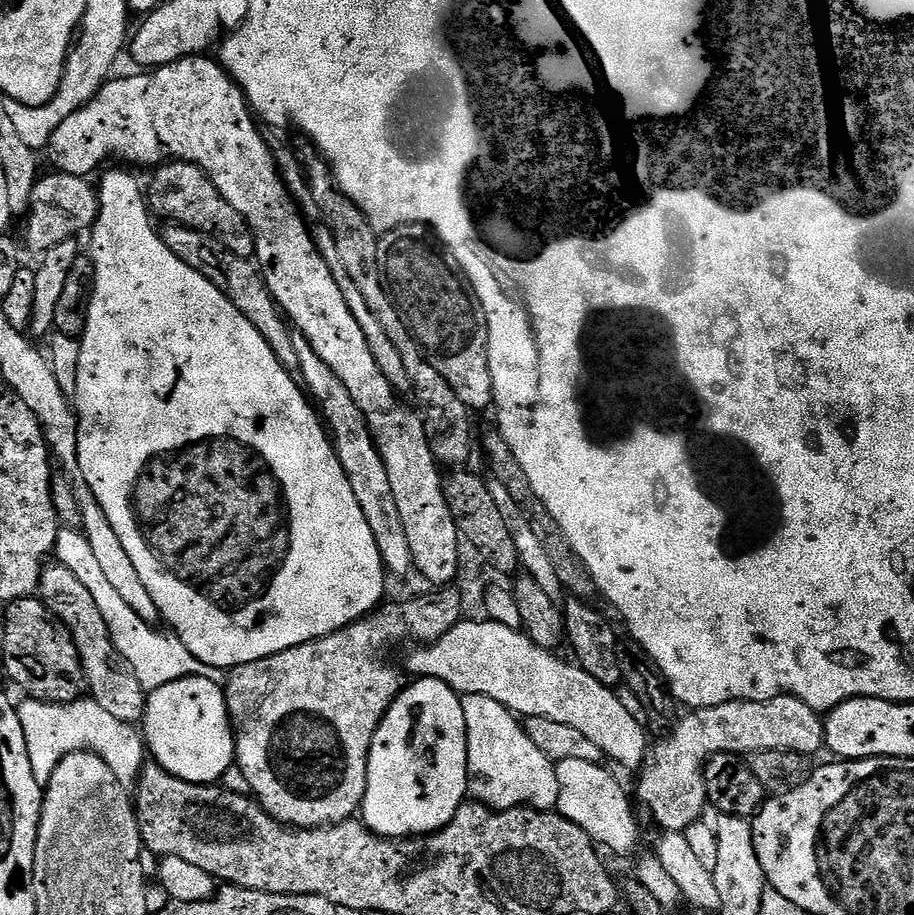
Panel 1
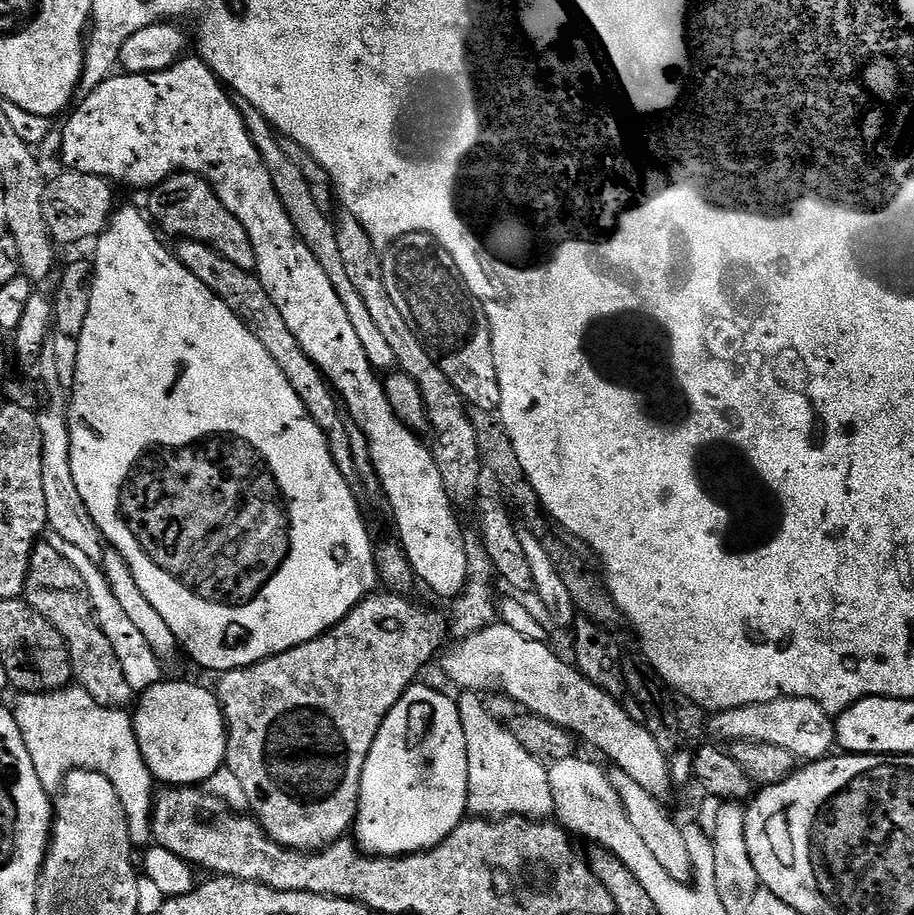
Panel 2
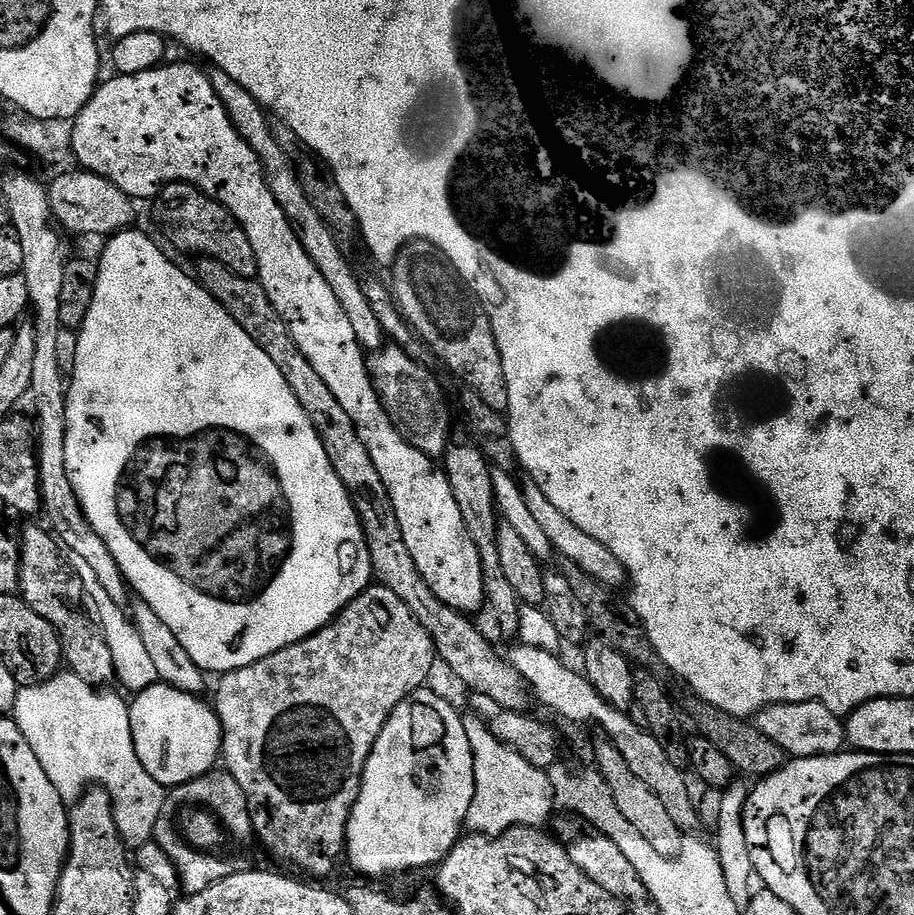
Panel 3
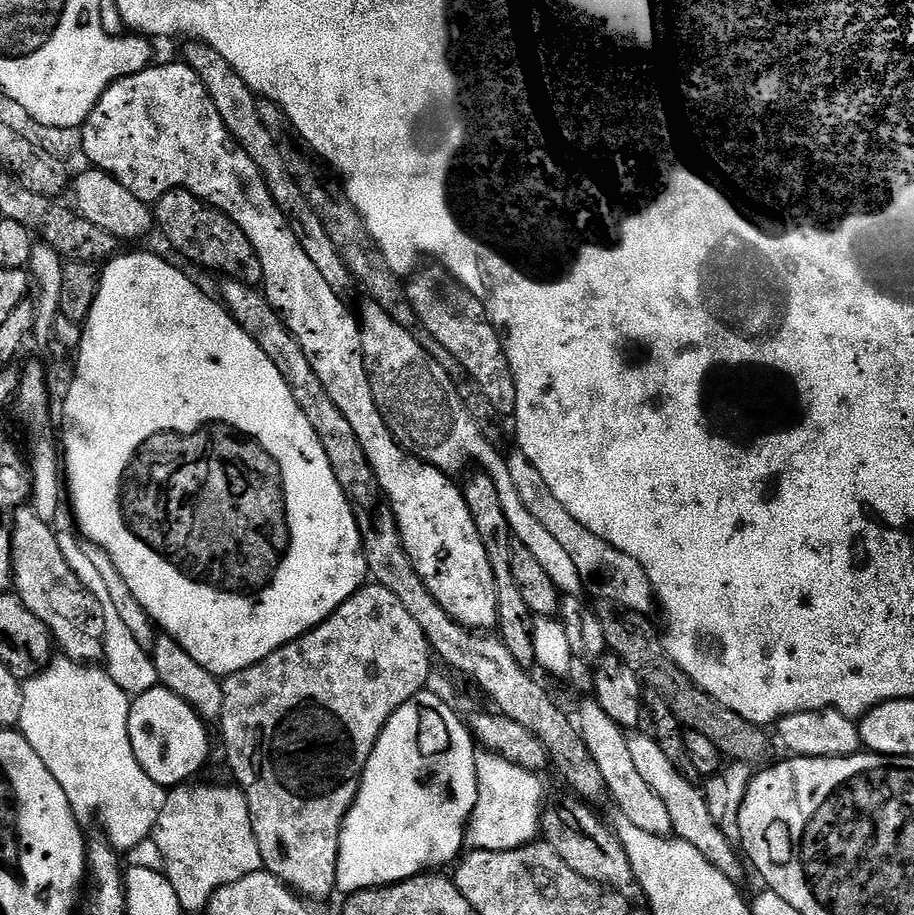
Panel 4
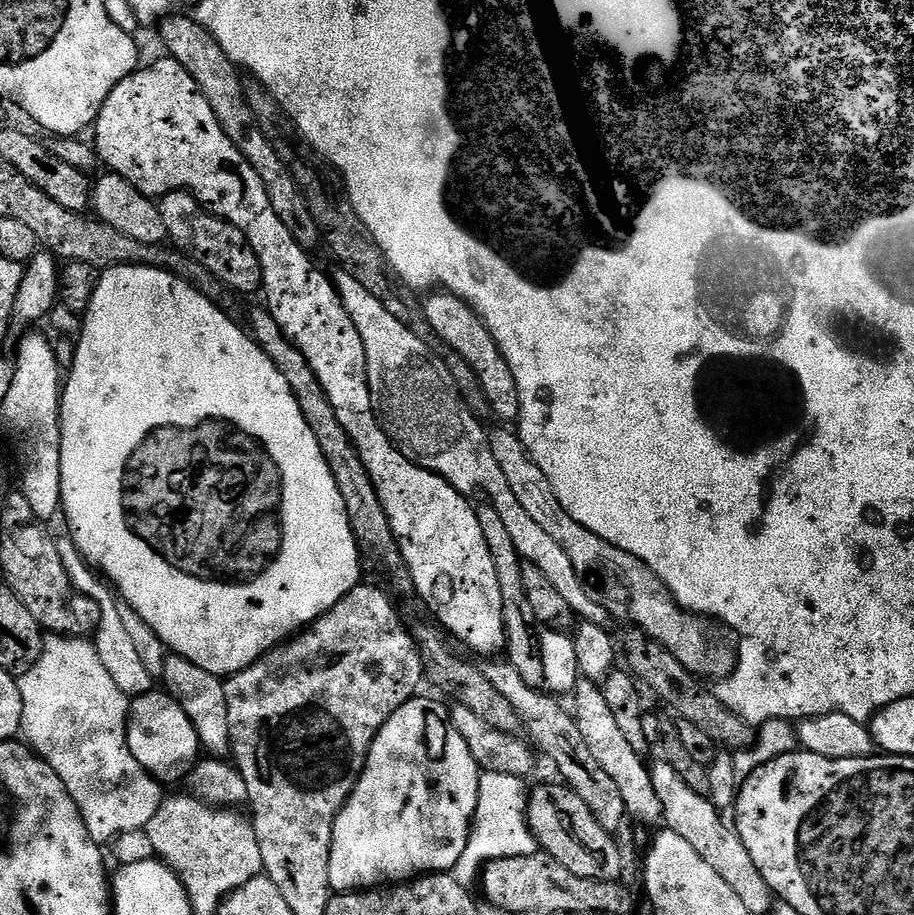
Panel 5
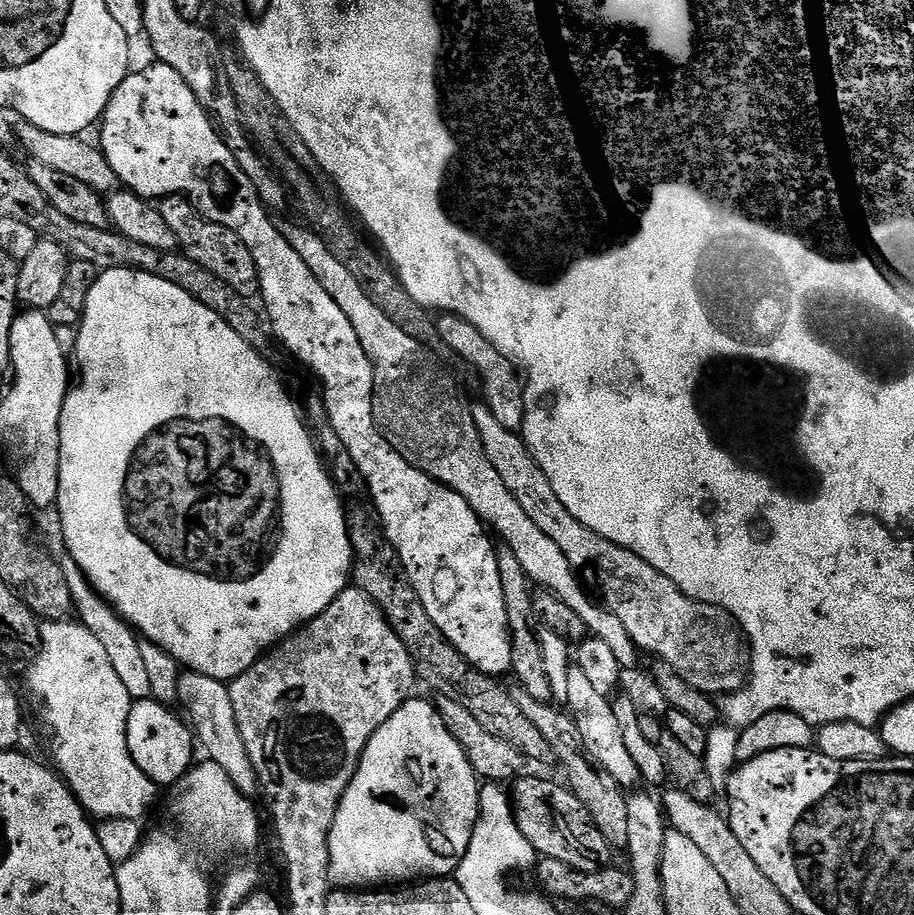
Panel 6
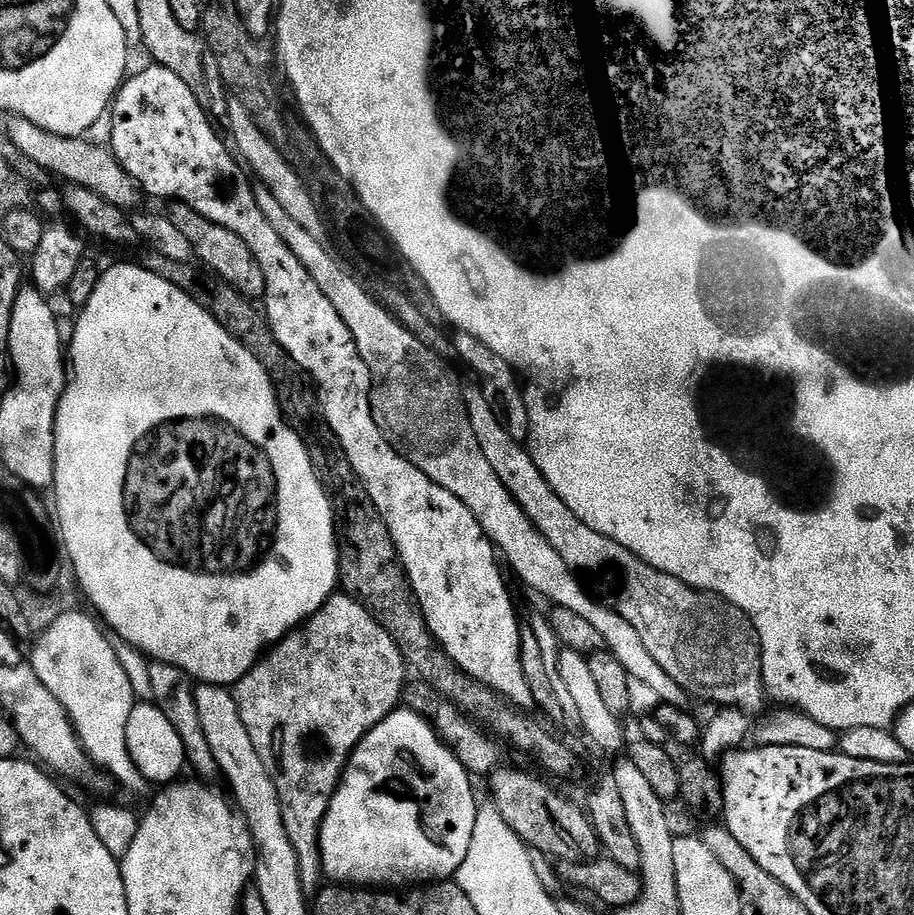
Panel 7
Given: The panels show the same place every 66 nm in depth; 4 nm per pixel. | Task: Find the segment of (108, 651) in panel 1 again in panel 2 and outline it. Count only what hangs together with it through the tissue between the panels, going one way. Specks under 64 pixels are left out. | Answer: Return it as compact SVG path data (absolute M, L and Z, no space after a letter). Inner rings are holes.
M41 542L30 554L30 570L23 599L31 608L38 610L38 614L42 614L42 618L58 630L58 634L62 634L72 659L72 679L78 687L86 690L86 694L90 694L90 698L104 708L127 709L127 704L133 703L134 693L130 682L126 682L122 662L118 662L118 654L114 654L110 638L106 638L102 626L96 621L90 590L86 590L82 574L78 574L78 570L74 570L62 554L58 554L55 543Z

